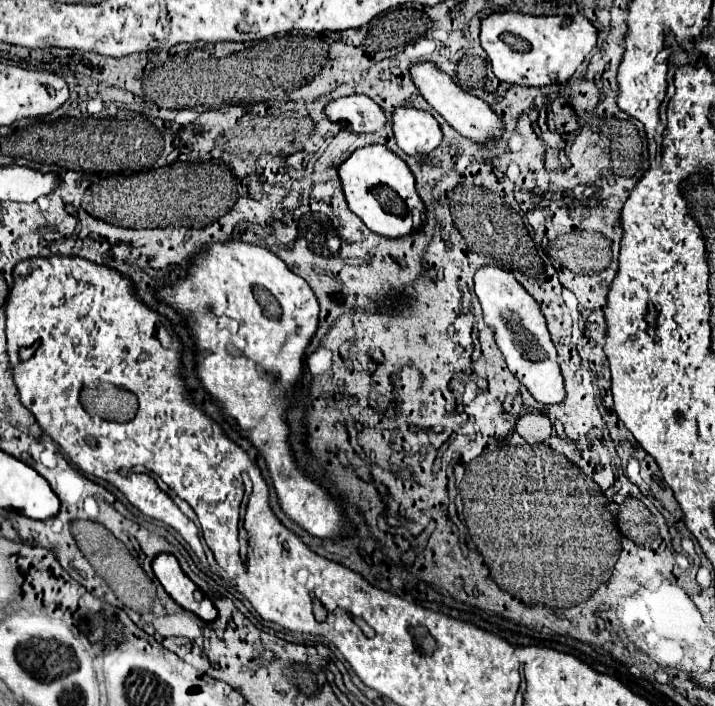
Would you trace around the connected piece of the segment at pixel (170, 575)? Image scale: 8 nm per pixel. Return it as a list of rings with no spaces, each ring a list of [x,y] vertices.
[[[160,553],[152,561],[152,571],[160,585],[166,589],[166,593],[186,611],[192,611],[204,621],[214,621],[216,619],[216,609],[206,597],[180,569],[180,563],[174,555],[170,553]]]

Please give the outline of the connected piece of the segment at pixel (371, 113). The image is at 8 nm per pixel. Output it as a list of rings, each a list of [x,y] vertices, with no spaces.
[[[366,95],[338,97],[324,107],[324,113],[332,123],[344,123],[354,133],[374,133],[386,125],[382,109]]]

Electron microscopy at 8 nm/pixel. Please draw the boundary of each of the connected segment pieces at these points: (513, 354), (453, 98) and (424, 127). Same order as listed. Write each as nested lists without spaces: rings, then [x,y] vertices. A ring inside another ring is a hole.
[[[482,265],[474,275],[474,289],[482,303],[484,323],[494,331],[508,369],[542,405],[556,405],[566,399],[564,377],[556,361],[556,349],[546,329],[546,319],[534,297],[516,281],[516,277],[496,265]]]
[[[424,61],[424,63],[414,63],[410,67],[410,75],[412,75],[412,81],[416,85],[416,89],[420,91],[420,95],[464,137],[468,137],[470,141],[474,143],[484,143],[488,139],[498,139],[500,133],[502,133],[502,121],[500,117],[478,97],[462,91],[452,79],[448,73],[444,73],[442,69],[436,67],[436,63],[432,61]]]
[[[396,107],[392,111],[392,131],[396,145],[406,155],[428,155],[442,141],[438,121],[428,111]]]

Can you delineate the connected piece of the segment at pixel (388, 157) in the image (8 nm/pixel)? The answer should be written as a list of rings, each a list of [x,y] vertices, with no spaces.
[[[368,145],[356,149],[344,163],[338,165],[338,177],[348,203],[368,229],[384,237],[404,237],[414,233],[426,221],[426,209],[416,193],[416,181],[408,165],[384,145]]]

